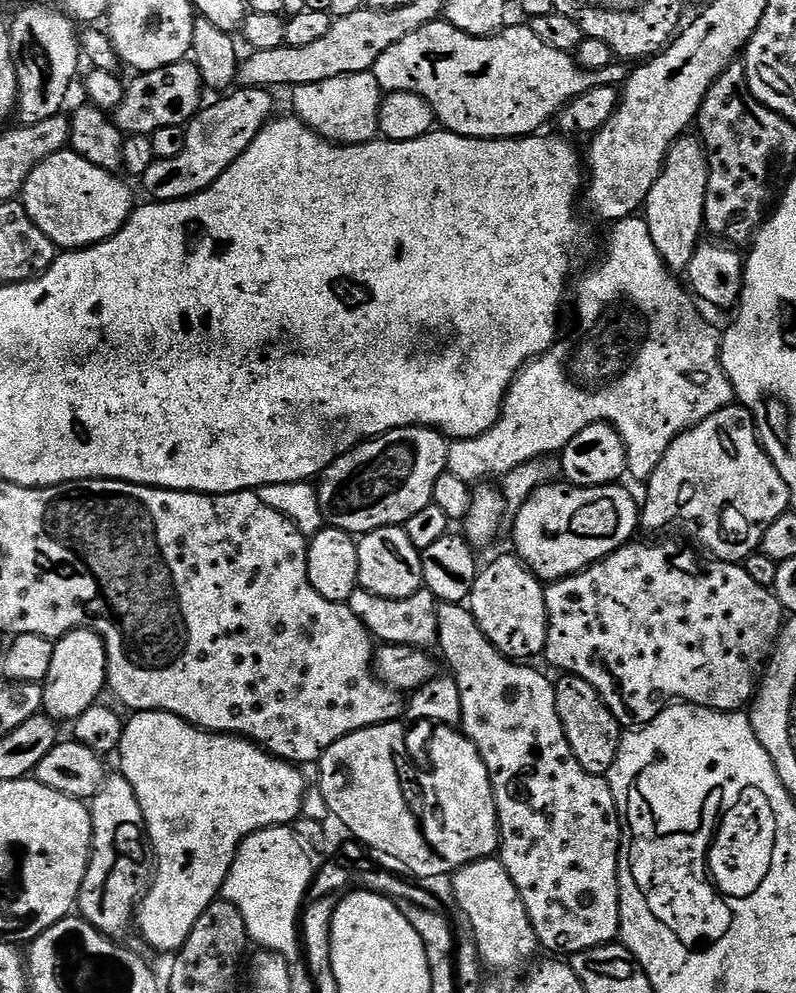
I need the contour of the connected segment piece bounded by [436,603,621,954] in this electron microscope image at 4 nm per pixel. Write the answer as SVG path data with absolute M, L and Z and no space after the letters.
M441 603L436 609L436 644L440 652L444 655L444 660L453 668L455 673L454 679L458 690L460 691L460 722L459 727L462 729L465 736L467 736L469 742L473 744L478 751L480 751L480 757L482 762L486 766L486 770L490 774L490 782L492 783L492 789L494 790L494 802L496 803L496 813L498 814L498 822L500 823L500 847L498 849L498 859L501 864L504 865L506 874L510 874L510 878L514 882L514 886L518 890L518 894L522 898L522 902L526 906L526 914L530 918L530 922L534 926L536 931L536 938L541 949L549 948L549 953L560 954L556 952L565 952L565 954L571 954L574 952L585 952L591 948L597 948L603 944L613 943L619 937L620 934L620 811L616 808L614 802L614 794L612 793L612 787L608 784L607 779L603 776L591 776L586 774L586 770L582 770L582 766L578 762L578 758L574 758L574 750L570 750L570 742L566 738L566 734L562 730L562 722L558 718L558 706L556 705L556 689L553 681L547 680L540 672L535 672L534 669L528 668L532 666L525 666L520 662L513 662L509 657L504 656L498 649L489 642L479 626L476 625L476 620L472 616L471 611L464 604L446 604Z

